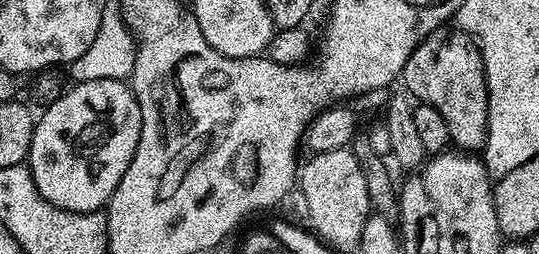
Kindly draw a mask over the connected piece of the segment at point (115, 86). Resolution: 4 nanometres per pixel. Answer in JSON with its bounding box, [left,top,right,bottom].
[28,80,142,212]

